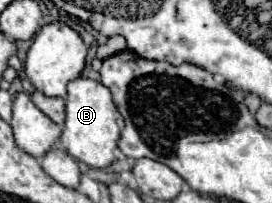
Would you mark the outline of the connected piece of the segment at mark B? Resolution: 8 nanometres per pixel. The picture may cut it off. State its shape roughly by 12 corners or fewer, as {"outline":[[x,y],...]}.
{"outline":[[68,85],[60,141],[92,169],[116,161],[124,119],[108,87]]}

